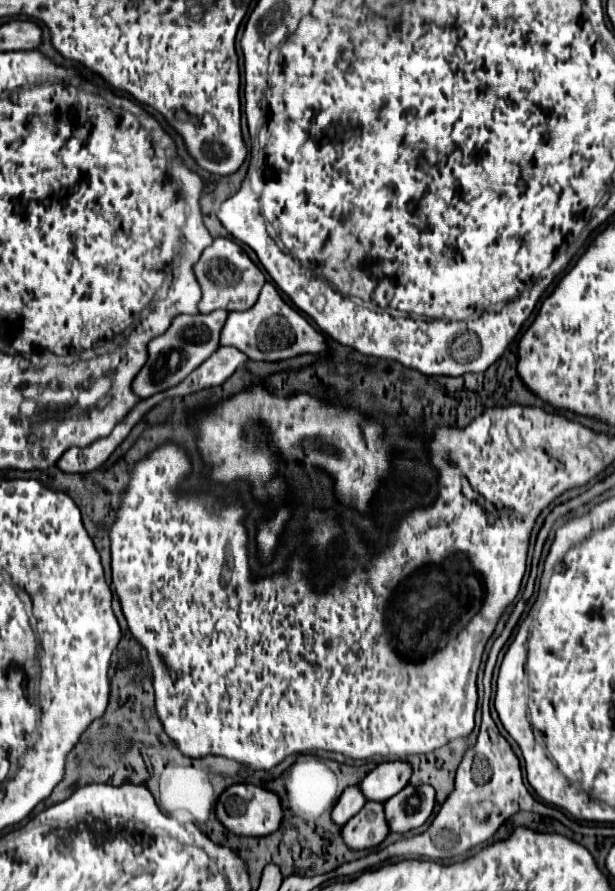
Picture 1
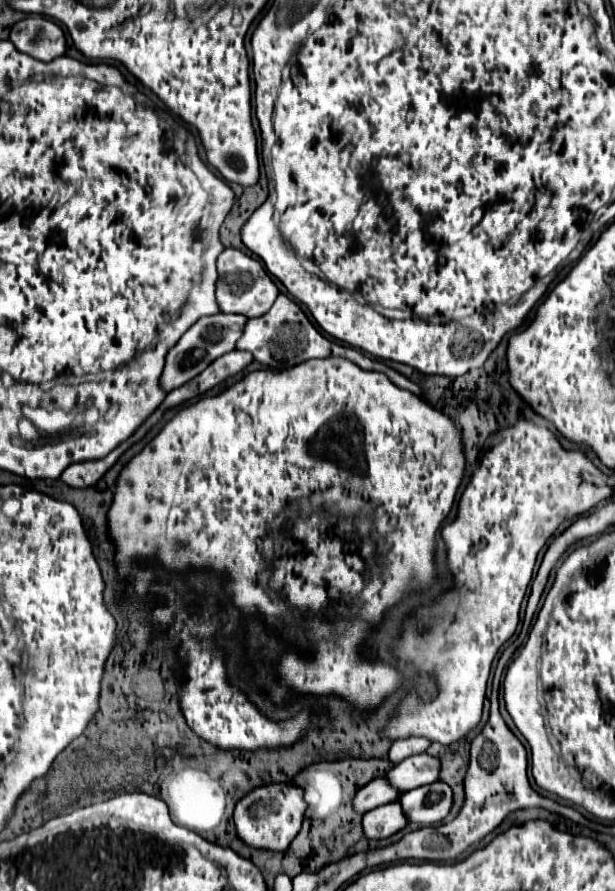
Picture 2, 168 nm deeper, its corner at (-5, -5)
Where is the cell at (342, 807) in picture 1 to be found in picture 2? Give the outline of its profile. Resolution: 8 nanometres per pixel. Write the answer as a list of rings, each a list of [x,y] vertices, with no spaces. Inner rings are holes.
[[[375,777],[365,787],[361,787],[355,795],[353,807],[359,813],[367,813],[375,807],[381,807],[385,803],[393,803],[401,797],[401,791],[397,791],[387,777]]]

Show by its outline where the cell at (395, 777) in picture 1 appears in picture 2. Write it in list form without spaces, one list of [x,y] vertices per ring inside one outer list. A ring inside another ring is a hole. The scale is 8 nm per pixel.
[[[421,753],[403,759],[387,773],[387,777],[393,787],[405,793],[415,787],[435,783],[439,779],[439,769],[441,769],[441,761],[437,757],[429,753]]]

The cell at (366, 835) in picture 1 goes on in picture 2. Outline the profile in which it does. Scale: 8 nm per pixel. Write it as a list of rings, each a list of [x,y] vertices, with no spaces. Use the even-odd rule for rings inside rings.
[[[393,801],[363,815],[363,831],[367,839],[387,839],[401,831],[409,821],[401,811],[401,803]]]

